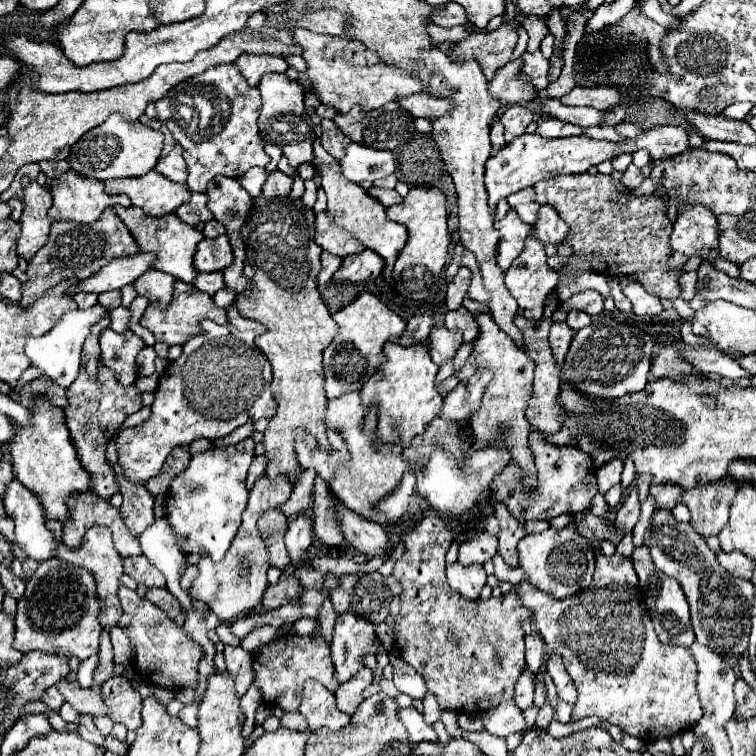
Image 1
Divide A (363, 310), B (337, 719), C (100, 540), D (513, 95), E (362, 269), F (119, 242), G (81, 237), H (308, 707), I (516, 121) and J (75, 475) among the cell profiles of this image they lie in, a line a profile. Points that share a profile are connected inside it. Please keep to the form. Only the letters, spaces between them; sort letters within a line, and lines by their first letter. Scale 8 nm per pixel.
A
B H
C
D
E
F G
I
J

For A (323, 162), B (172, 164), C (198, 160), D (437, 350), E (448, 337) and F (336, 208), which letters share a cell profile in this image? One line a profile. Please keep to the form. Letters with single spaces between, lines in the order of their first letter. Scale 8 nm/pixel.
A F
B
C
D E

